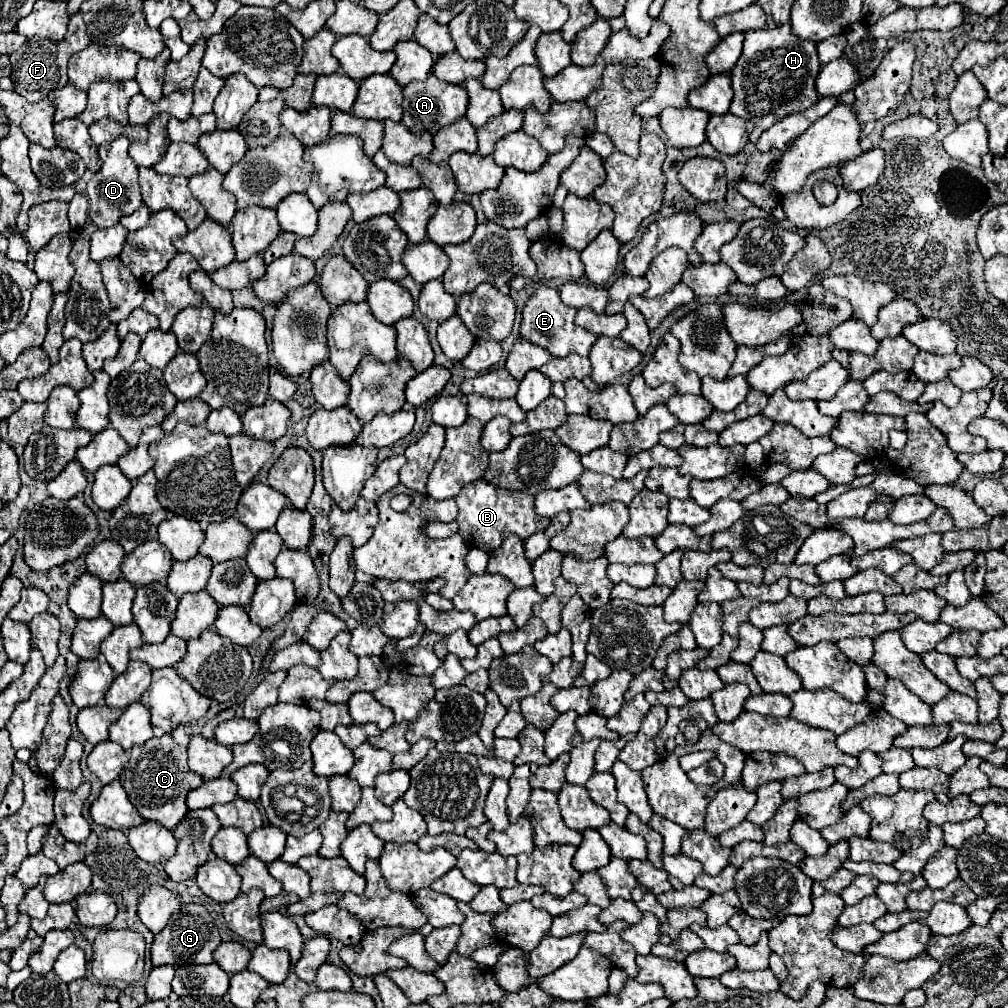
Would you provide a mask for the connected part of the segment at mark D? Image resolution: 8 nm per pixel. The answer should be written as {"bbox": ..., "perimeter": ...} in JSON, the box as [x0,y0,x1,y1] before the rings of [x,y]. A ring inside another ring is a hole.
{"bbox":[86,135,142,229],"perimeter":[[[120,135],[112,143],[98,147],[100,159],[102,159],[102,169],[92,175],[92,179],[88,181],[88,189],[86,189],[88,191],[86,197],[92,205],[90,217],[98,229],[116,225],[122,215],[130,215],[142,203],[142,195],[140,195],[140,187],[138,187],[138,167],[128,155],[128,145],[130,145],[128,137]]]}

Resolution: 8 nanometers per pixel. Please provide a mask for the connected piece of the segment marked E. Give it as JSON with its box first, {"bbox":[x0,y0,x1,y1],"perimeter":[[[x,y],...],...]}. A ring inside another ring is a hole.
{"bbox":[520,285,598,357],"perimeter":[[[538,285],[522,309],[520,337],[534,343],[534,345],[544,347],[546,351],[550,351],[552,357],[566,357],[570,353],[588,355],[590,347],[594,345],[594,341],[598,337],[594,333],[574,325],[574,315],[576,315],[576,307],[564,305],[556,289],[546,287],[546,285]]]}

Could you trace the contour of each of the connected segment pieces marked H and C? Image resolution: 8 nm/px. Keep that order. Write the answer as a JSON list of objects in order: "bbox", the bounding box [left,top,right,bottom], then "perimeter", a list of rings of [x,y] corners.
[{"bbox":[730,23,820,143],"perimeter":[[[782,23],[776,29],[756,29],[748,31],[744,37],[744,51],[732,69],[732,91],[734,99],[730,113],[752,121],[754,131],[750,133],[750,143],[756,143],[760,135],[790,115],[792,111],[804,111],[812,107],[818,99],[814,81],[820,71],[820,61],[816,55],[816,43],[808,39],[798,39],[790,23]]]},{"bbox":[120,733,202,829],"perimeter":[[[166,733],[162,737],[152,737],[144,745],[136,745],[130,749],[130,759],[120,775],[120,783],[130,799],[130,803],[138,809],[138,813],[146,821],[158,821],[166,829],[174,829],[180,819],[188,813],[186,795],[188,791],[202,785],[202,777],[188,767],[186,747],[174,743],[174,739]]]}]

